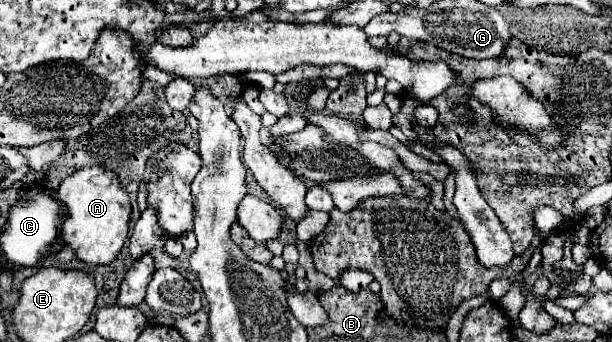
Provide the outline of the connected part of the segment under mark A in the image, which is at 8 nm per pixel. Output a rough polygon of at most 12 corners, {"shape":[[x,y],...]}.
{"shape":[[111,170],[67,176],[63,240],[109,264],[125,244],[131,202]]}

